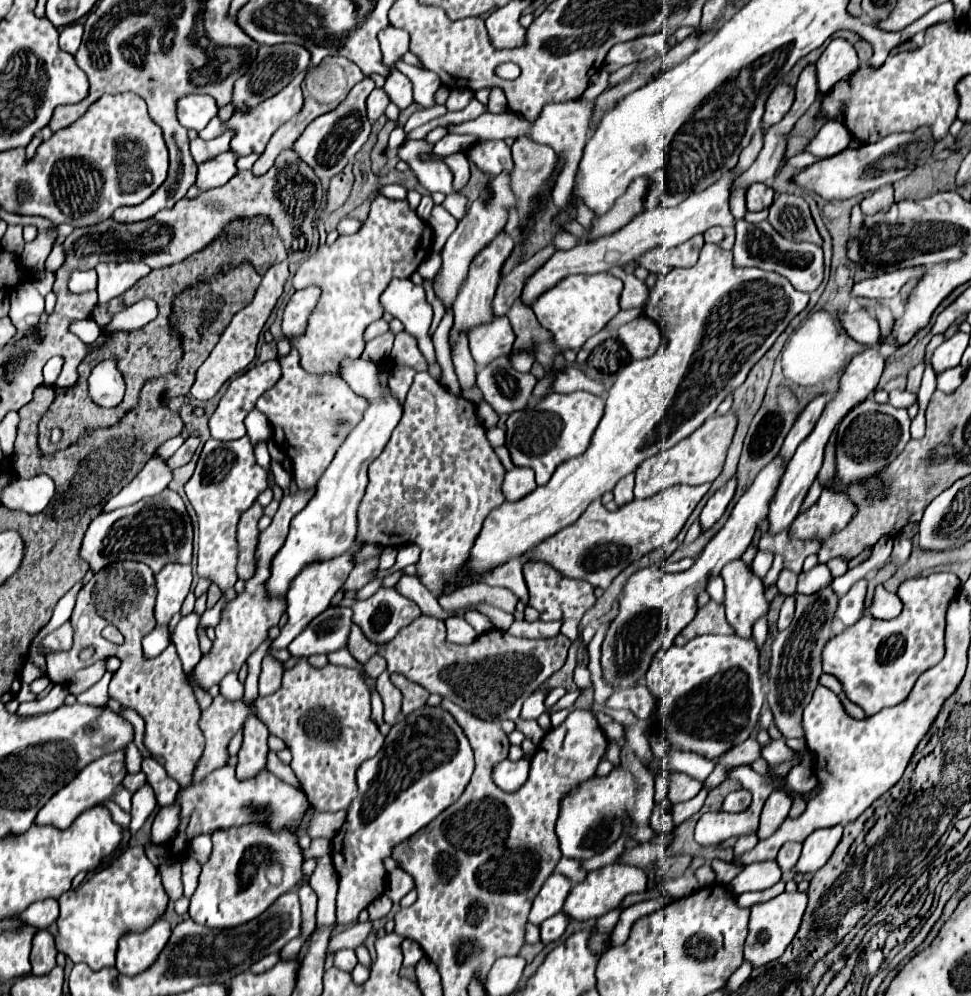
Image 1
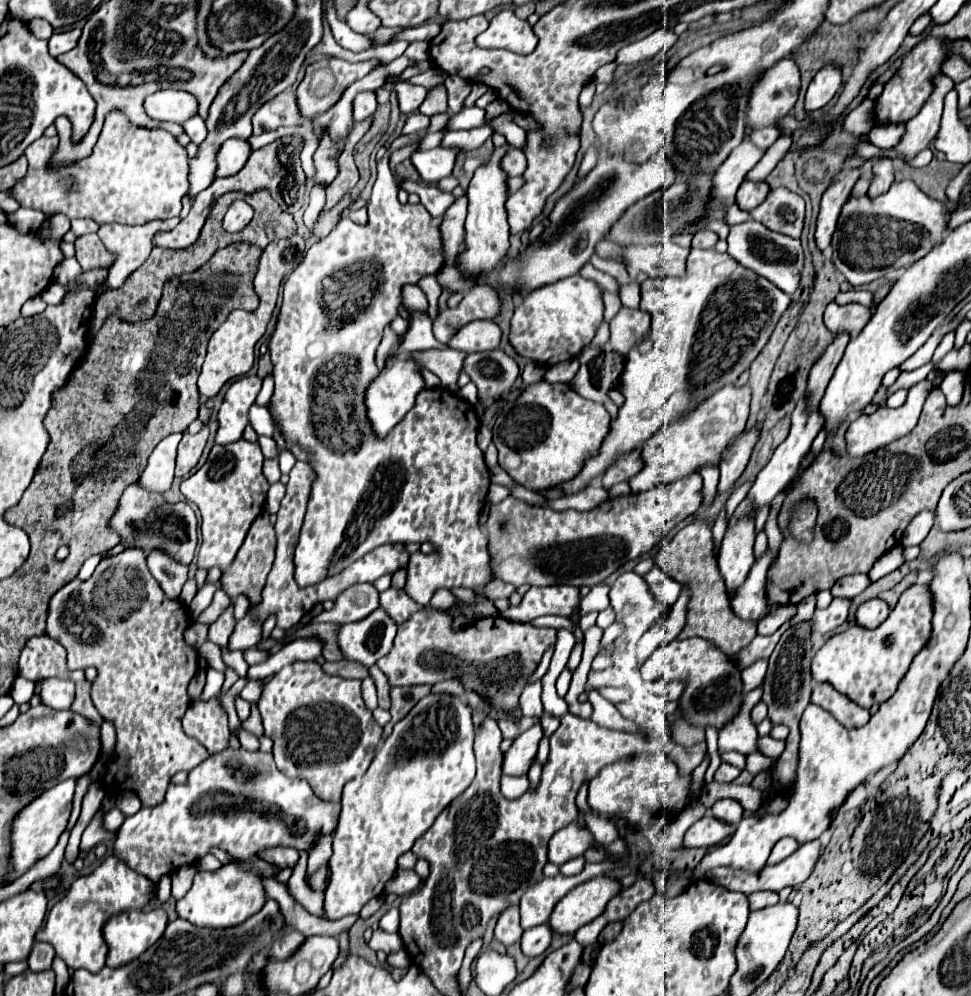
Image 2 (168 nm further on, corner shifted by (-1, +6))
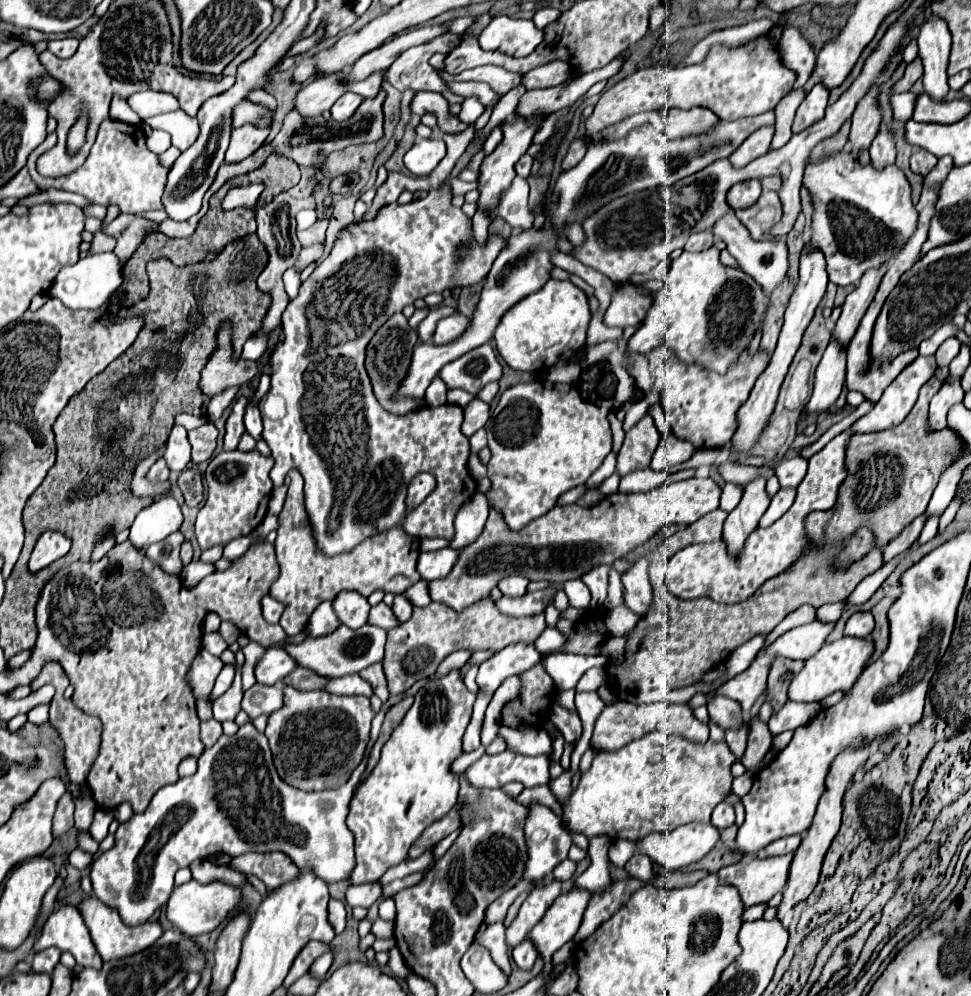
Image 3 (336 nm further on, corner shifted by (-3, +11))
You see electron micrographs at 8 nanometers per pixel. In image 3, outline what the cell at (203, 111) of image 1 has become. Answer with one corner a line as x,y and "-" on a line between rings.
152,90
136,92
136,94
128,96
126,102
128,102
128,106
130,106
142,120
152,118
152,116
156,116
156,114
172,112
172,110
178,108
174,96
164,94
164,92
152,92

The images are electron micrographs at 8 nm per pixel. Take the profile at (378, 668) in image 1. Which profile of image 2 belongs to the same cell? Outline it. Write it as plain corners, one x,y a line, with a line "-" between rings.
334,661
334,663
324,663
322,669
326,669
326,673
338,673
342,677
350,677
350,679
366,679
370,677
370,669
356,663
356,661

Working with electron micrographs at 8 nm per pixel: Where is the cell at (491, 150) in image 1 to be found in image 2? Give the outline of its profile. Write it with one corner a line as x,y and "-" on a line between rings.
512,147
506,151
506,155
502,157
500,161
502,165
502,171
508,175
508,177
520,177
522,175
522,169
526,169
526,157
520,149

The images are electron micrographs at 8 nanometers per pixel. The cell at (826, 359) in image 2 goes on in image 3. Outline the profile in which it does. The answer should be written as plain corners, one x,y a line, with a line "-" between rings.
888,262
878,266
878,268
872,268
868,270
854,292
850,292
842,304
842,314
838,318
838,324
832,332
832,336
836,336
838,340
844,340
844,344
854,336
864,312
868,310
870,302
874,300
874,294
878,290
878,284
882,280
882,276
886,274
886,268
888,268

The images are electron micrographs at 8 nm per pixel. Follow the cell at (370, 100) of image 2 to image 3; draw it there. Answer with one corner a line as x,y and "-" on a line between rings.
344,94
342,98
338,98
334,102
334,106
330,108
330,114
332,114
332,120
334,122
344,122
352,116
352,112
356,112
356,108
360,106
362,102
362,96
356,96
356,94

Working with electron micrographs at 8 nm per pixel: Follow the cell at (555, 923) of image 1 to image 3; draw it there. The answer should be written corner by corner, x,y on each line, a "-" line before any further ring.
524,940
522,944
518,944
514,950
512,950
512,960
516,962
516,966
520,970
530,970
532,964
536,962
536,952
532,948
532,944
528,944
528,940

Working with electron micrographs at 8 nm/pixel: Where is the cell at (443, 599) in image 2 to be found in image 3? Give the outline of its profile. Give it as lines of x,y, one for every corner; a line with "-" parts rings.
420,580
418,584
414,584
412,588
408,588
404,592
404,598
414,606
414,608
424,608
430,604
430,596
428,596
428,582

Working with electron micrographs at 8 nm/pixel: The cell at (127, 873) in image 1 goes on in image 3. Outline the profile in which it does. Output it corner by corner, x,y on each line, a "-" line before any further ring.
62,906
48,916
42,926
42,934
34,942
34,952
42,952
50,946
70,952
80,968
102,968
102,960
84,928
84,920
74,906

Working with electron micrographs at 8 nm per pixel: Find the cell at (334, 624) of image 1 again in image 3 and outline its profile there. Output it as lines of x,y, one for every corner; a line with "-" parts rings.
268,648
264,656
258,660
254,668
254,676
258,684
272,686
284,676
288,676
288,672
292,672
294,668
296,668
296,660
292,660
284,652
284,648

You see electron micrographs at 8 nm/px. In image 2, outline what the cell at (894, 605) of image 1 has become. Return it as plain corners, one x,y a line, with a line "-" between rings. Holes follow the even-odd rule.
874,597
874,599
870,599
870,601
866,601
866,603
862,603
858,607
856,621
862,627
874,629
874,627
878,627
888,617
888,613
890,613
888,603
884,599
880,599
880,597
-
882,609
886,609
886,611
882,611

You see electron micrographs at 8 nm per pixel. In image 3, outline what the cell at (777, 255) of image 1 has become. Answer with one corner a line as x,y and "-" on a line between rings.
728,212
726,216
722,216
714,226
712,226
712,232
714,232
714,238
716,240
722,240
728,248
728,252
736,258
736,262
740,264
740,268
752,276
768,294
772,292
772,288
776,288
776,284
780,284
780,280
784,280
786,276
786,268
788,268
788,252
786,252
786,244
784,242
756,242
748,236
748,230
740,224
740,220
736,220
734,212

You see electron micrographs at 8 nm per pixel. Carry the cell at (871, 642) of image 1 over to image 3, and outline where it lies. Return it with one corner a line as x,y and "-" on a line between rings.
844,636
832,644
824,644
820,652
816,652
812,658
804,662
804,668
794,676
790,688
788,688
788,700
794,702
820,702
822,698
830,696
836,690
846,692
856,682
856,676
864,670
864,664
870,660
874,652
872,640
852,640
850,636

